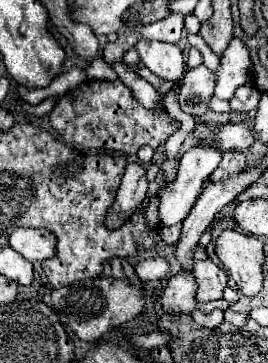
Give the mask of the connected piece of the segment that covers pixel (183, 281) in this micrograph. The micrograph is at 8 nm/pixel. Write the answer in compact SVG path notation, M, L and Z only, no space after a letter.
M176 274L170 278L168 286L162 292L160 298L162 310L170 312L170 314L192 314L194 310L200 310L204 314L210 314L214 308L228 308L230 304L222 298L216 302L208 302L208 304L200 304L194 296L194 276L190 274Z

